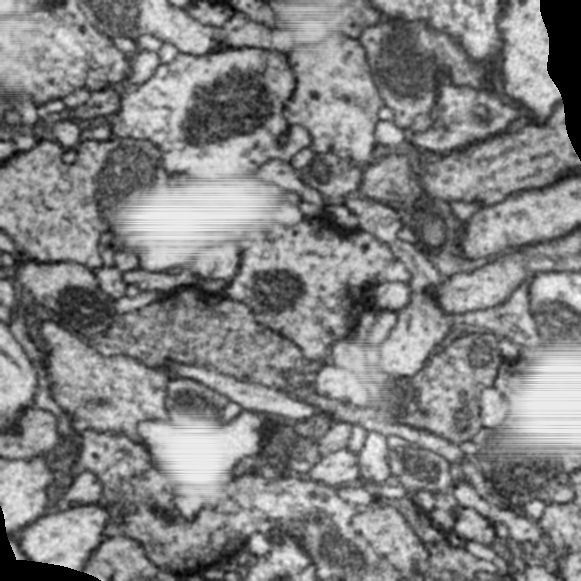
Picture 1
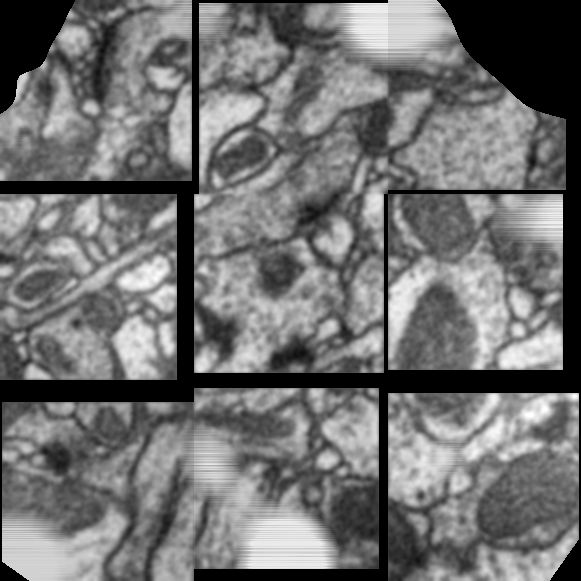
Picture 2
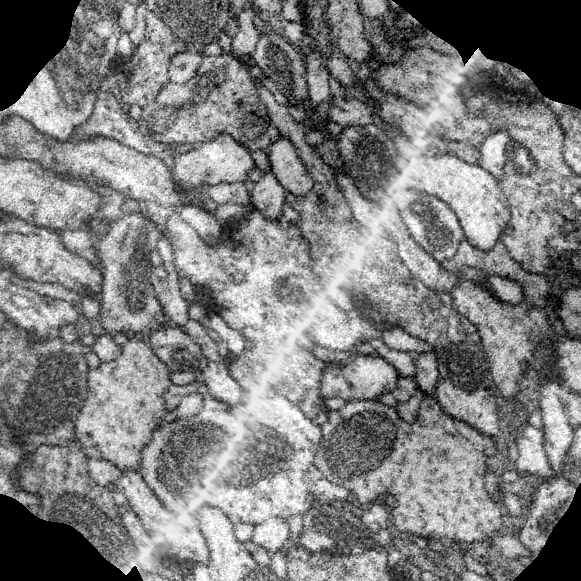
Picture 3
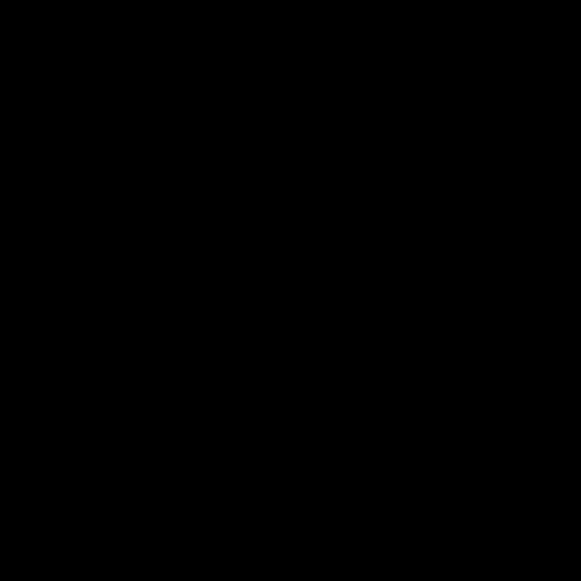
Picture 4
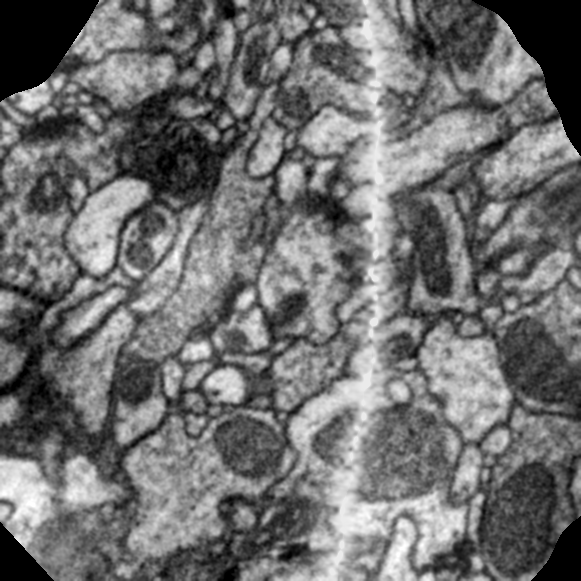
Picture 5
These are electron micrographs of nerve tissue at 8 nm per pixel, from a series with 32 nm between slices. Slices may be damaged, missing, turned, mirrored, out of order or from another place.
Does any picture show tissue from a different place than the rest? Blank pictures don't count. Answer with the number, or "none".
none

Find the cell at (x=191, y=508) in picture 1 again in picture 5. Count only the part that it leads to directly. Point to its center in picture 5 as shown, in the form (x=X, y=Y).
(x=79, y=191)

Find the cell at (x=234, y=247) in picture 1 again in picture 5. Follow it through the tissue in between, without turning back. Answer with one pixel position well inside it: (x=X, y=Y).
(x=246, y=332)

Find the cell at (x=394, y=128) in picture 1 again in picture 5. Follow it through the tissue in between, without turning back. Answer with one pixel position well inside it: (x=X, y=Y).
(x=471, y=326)

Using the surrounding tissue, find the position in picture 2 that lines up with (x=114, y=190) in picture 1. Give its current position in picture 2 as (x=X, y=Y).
(x=440, y=203)

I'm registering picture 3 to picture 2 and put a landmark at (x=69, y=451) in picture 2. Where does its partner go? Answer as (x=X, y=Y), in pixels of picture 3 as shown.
(x=133, y=79)

